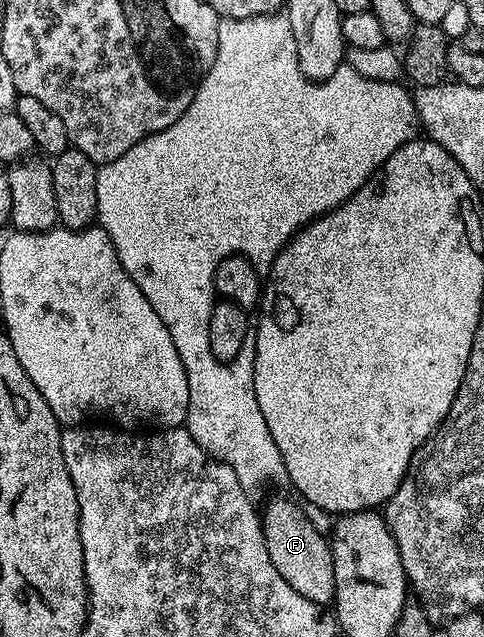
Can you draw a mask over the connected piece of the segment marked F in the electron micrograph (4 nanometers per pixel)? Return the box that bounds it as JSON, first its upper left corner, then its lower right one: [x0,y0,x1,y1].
[260,499,334,605]

